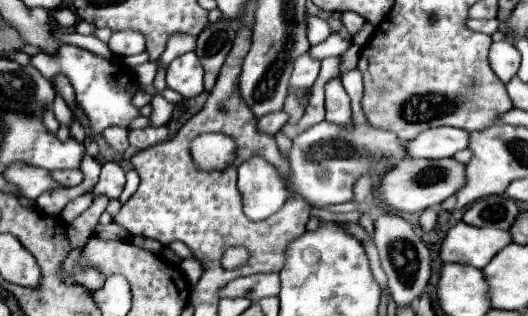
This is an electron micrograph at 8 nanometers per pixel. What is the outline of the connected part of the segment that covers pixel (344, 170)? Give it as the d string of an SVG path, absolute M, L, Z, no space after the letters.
M355 68L347 72L341 78L343 86L351 101L353 112L353 132L347 132L345 128L337 124L315 124L309 130L301 132L289 150L289 174L277 172L263 156L253 154L249 160L245 160L239 166L239 182L237 188L243 198L243 212L251 220L265 220L267 216L273 216L281 210L281 206L291 200L293 196L305 198L313 208L327 208L333 204L349 202L353 198L353 184L355 180L365 174L383 174L389 168L393 168L397 162L405 158L403 142L385 130L373 128L361 108L363 96L363 78L361 72Z

